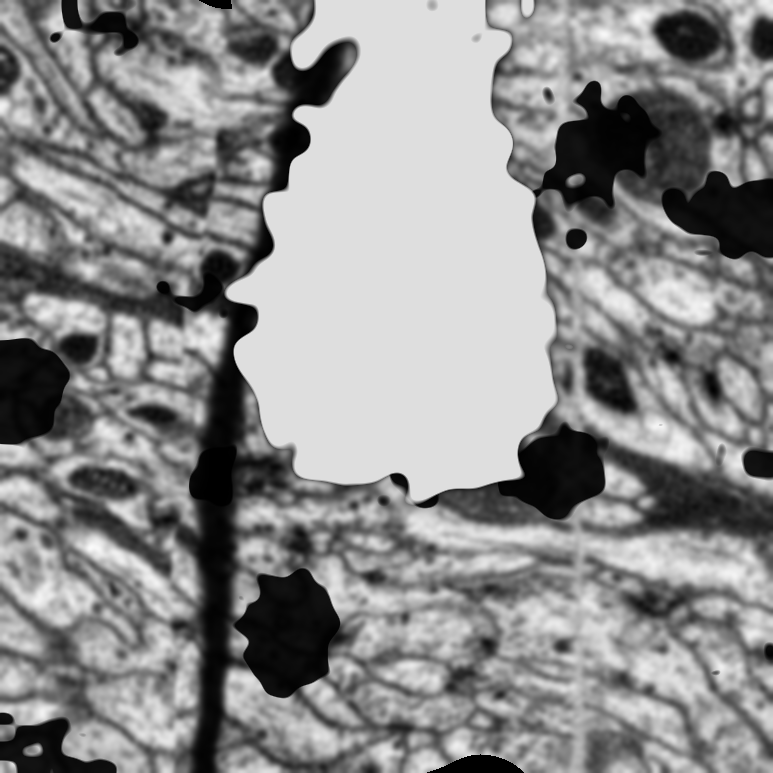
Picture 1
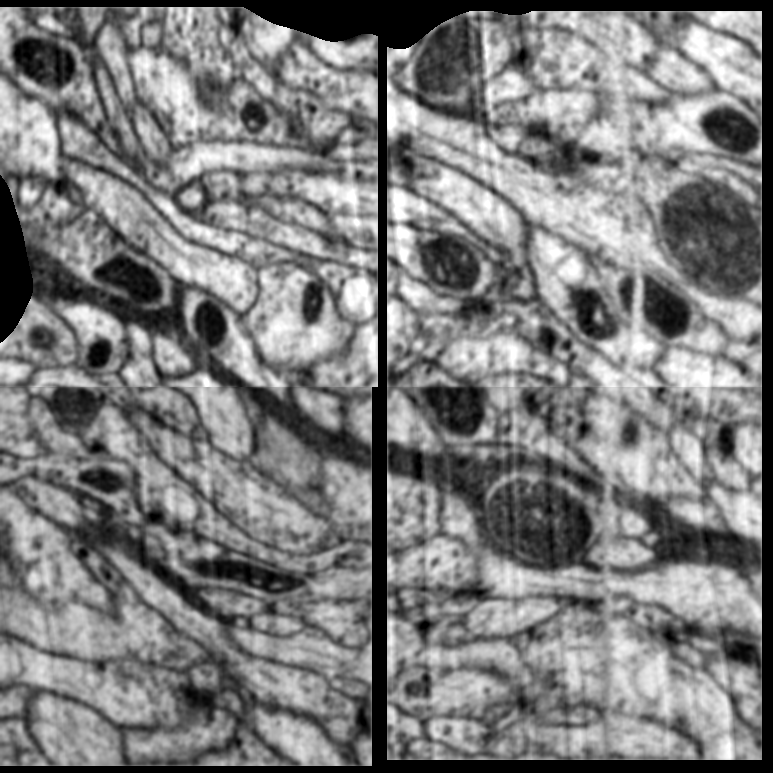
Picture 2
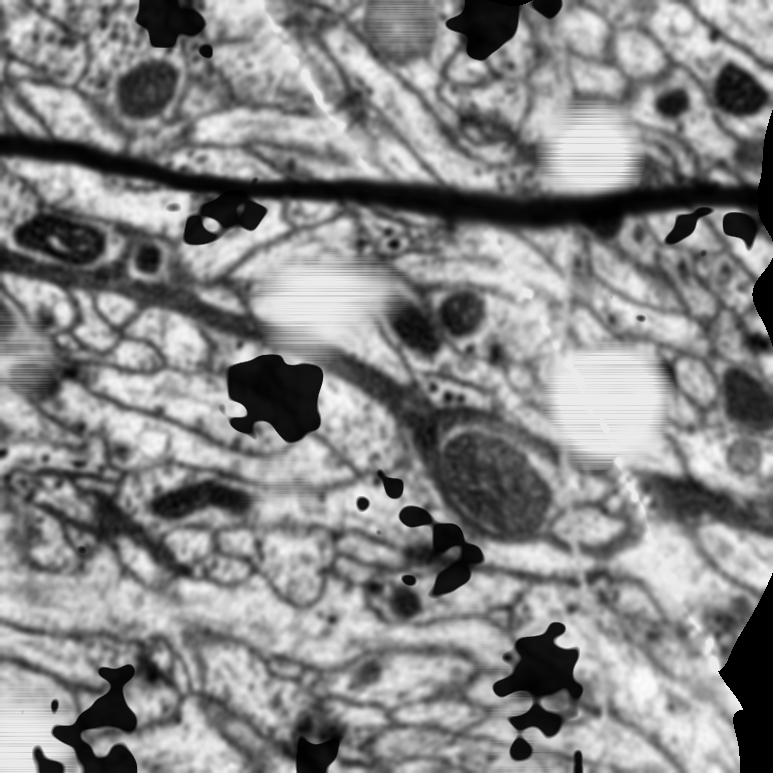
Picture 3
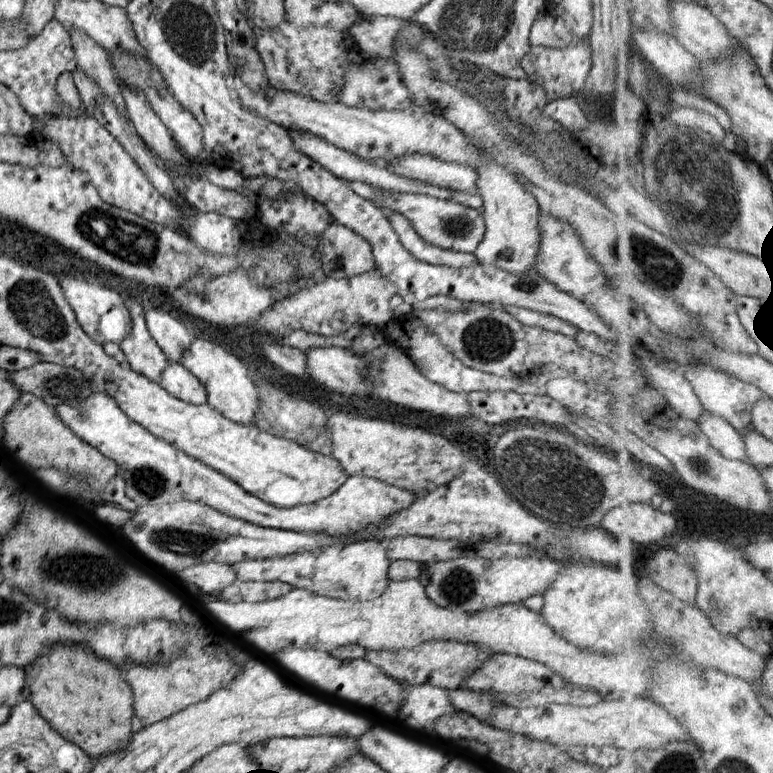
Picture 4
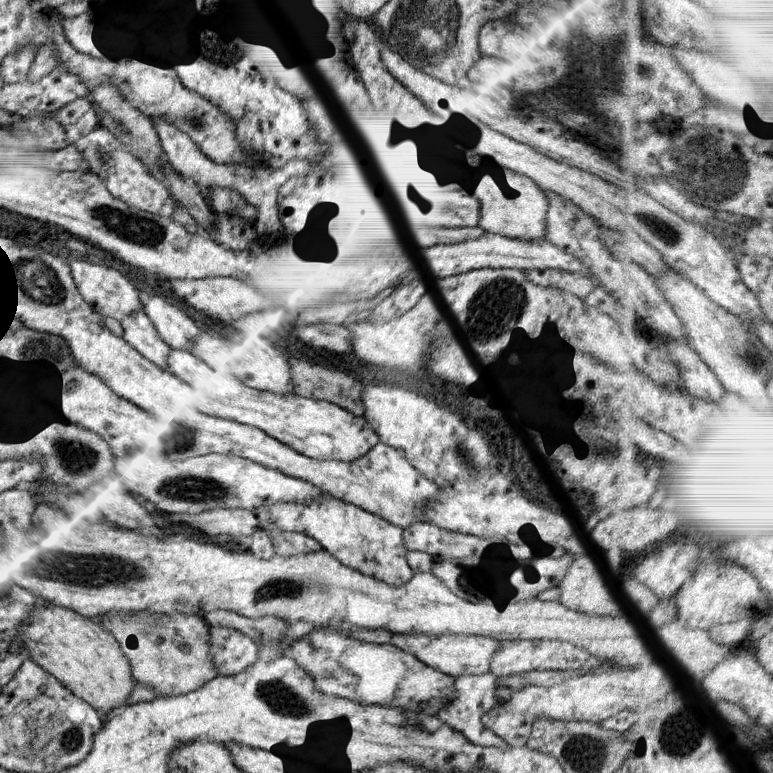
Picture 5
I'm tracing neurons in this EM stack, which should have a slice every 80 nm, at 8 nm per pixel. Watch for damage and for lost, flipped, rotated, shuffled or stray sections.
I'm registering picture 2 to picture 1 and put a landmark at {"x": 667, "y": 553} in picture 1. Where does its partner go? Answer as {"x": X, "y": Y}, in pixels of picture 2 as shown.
{"x": 674, "y": 583}

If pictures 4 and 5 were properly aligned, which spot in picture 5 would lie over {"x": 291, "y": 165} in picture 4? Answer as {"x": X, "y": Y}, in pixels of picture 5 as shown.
{"x": 319, "y": 150}

